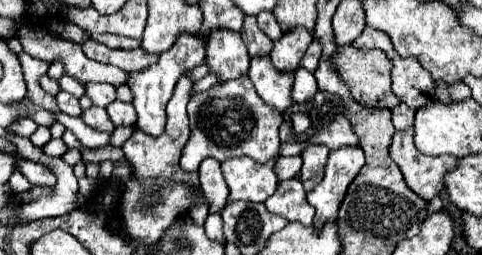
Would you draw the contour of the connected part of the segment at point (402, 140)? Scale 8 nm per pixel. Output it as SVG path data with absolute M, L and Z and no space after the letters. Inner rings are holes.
M412 128L396 132L390 144L390 158L398 164L406 186L420 198L432 200L442 190L442 174L454 166L454 156L426 156L414 146Z

